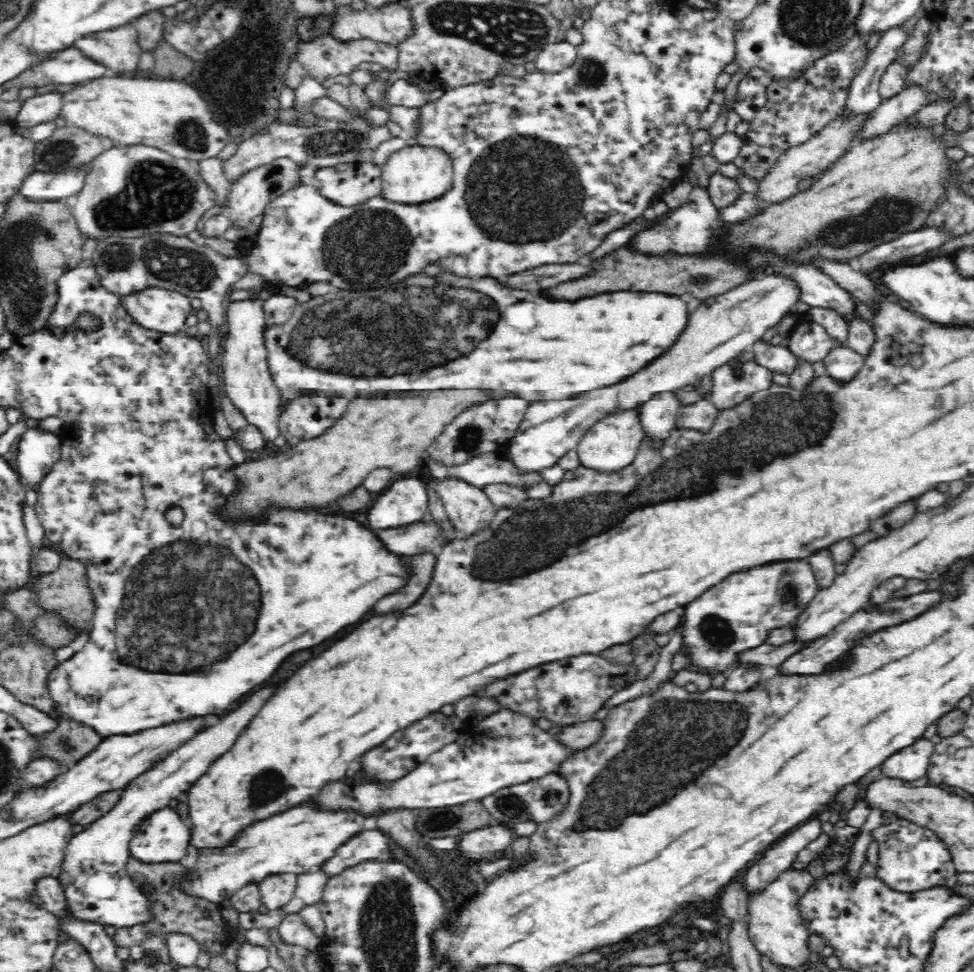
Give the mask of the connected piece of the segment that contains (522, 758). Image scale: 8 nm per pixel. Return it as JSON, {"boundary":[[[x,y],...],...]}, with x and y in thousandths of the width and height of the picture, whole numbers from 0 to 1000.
{"boundary":[[[513,727],[507,731],[507,735],[499,736],[499,739],[495,739],[493,743],[477,747],[468,757],[466,763],[460,763],[452,772],[441,776],[435,784],[432,784],[423,794],[411,802],[393,806],[394,810],[390,810],[390,808],[366,803],[363,800],[359,805],[357,805],[357,800],[351,800],[351,802],[335,809],[335,813],[331,813],[329,819],[324,819],[322,822],[329,821],[335,830],[371,830],[379,841],[392,834],[393,831],[433,832],[469,829],[482,824],[495,823],[523,809],[540,807],[551,803],[562,796],[569,796],[581,783],[588,782],[591,779],[591,774],[593,771],[584,767],[584,764],[579,760],[554,749],[550,745],[550,739],[535,731]]]}

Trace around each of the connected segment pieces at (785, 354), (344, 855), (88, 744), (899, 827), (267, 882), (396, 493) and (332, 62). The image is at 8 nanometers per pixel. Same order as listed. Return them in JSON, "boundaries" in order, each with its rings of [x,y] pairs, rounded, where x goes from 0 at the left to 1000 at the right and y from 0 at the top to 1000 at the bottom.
{"boundaries":[[[[776,350],[771,354],[774,371],[793,383],[810,384],[818,374],[818,367],[810,356],[797,356],[789,350]]],[[[392,853],[374,854],[351,870],[331,893],[339,900],[345,900],[372,886],[395,885],[402,864],[400,858]]],[[[61,740],[61,748],[42,763],[46,764],[45,777],[73,788],[101,767],[101,755],[84,744]]],[[[922,843],[895,857],[902,867],[901,902],[918,916],[949,916],[978,905],[984,899],[976,878],[957,854]]],[[[286,898],[274,900],[266,908],[268,928],[276,935],[296,930],[301,925],[304,912],[304,899]]],[[[426,487],[415,488],[401,498],[378,523],[380,541],[403,544],[437,535],[439,506],[434,494]]],[[[333,39],[322,45],[310,47],[306,50],[303,60],[313,69],[317,78],[330,83],[336,79],[343,79],[344,77],[359,75],[367,72],[371,64],[388,64],[394,70],[401,73],[408,68],[408,59],[410,58],[410,50],[402,46],[388,46],[382,42],[366,42],[362,45],[347,45],[347,42]]]]}

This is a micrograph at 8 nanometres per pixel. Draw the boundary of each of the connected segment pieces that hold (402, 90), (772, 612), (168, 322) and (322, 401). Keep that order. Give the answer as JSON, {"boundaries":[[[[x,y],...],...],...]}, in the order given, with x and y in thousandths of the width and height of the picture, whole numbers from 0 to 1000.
{"boundaries":[[[[415,81],[407,82],[397,93],[397,103],[402,107],[413,107],[418,110],[429,110],[437,105],[450,103],[454,99],[456,91],[435,93],[427,85]]],[[[801,576],[754,588],[704,621],[701,668],[715,683],[746,689],[758,680],[754,673],[783,663],[786,648],[815,640],[842,605],[835,582],[828,576]]],[[[150,294],[122,303],[131,326],[150,338],[179,342],[189,337],[189,327],[198,322],[196,307],[166,294]]],[[[312,406],[298,410],[289,428],[289,447],[302,457],[310,451],[322,451],[333,447],[355,424],[353,410],[337,410],[333,407]]]]}

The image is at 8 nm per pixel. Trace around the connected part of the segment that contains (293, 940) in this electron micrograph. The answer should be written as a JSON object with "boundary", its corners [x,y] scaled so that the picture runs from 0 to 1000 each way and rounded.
{"boundary":[[[293,938],[292,944],[283,951],[285,963],[293,973],[313,973],[321,977],[329,970],[318,954],[304,938]]]}

